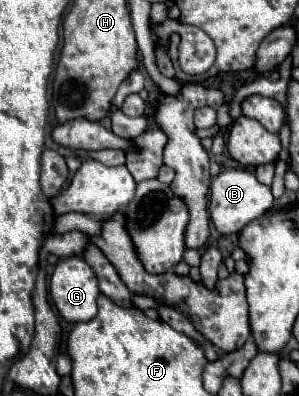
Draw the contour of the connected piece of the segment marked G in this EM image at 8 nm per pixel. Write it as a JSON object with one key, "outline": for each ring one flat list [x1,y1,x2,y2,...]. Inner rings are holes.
{"outline":[[83,257,61,259,51,275,49,289,65,321,91,321,97,315,99,285]]}

